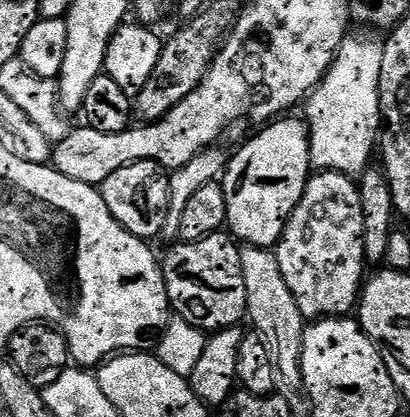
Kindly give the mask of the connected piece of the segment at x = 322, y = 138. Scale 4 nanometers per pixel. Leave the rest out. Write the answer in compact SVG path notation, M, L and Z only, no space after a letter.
M365 34L369 36L353 36L346 35L345 40L339 46L339 50L335 54L335 58L331 62L331 66L327 70L327 74L322 78L319 87L313 89L304 101L303 113L304 119L309 125L309 162L317 172L341 172L344 176L360 177L366 168L370 167L372 156L375 156L375 149L379 144L379 137L383 132L383 117L381 115L381 91L379 90L379 74L383 70L383 50L385 49L385 40L377 37L377 34Z

